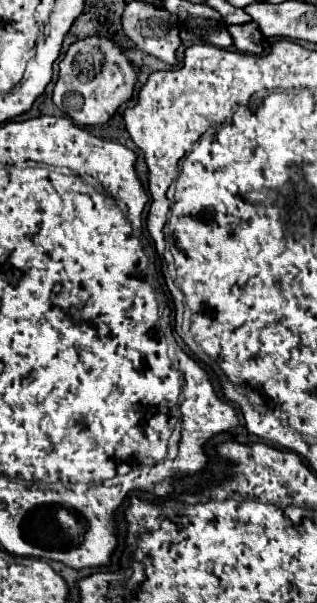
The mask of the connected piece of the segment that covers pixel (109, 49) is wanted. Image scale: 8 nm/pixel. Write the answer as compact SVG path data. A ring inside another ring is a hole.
M100 37L76 41L66 51L64 59L68 61L64 61L60 67L60 77L54 87L54 103L72 121L80 125L106 123L122 105L122 101L128 101L132 97L136 73L120 47L116 47L112 41Z

